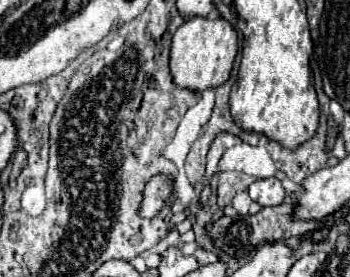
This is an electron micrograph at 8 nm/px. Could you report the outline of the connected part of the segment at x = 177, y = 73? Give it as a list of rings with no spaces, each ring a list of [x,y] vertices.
[[[220,16],[216,20],[210,18],[190,18],[186,20],[172,36],[172,48],[170,48],[170,74],[176,86],[180,88],[188,88],[194,92],[204,92],[206,88],[218,88],[220,84],[224,84],[230,78],[232,72],[232,62],[236,58],[238,52],[238,38],[234,28]]]

